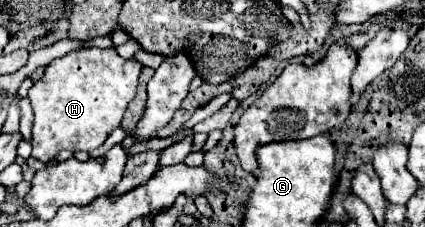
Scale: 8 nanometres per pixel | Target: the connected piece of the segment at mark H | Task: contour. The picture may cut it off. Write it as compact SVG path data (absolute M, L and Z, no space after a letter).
M84 48L52 60L44 76L28 90L34 112L32 156L50 162L60 150L92 152L120 126L128 102L136 96L142 66L132 58L124 60L114 48Z

